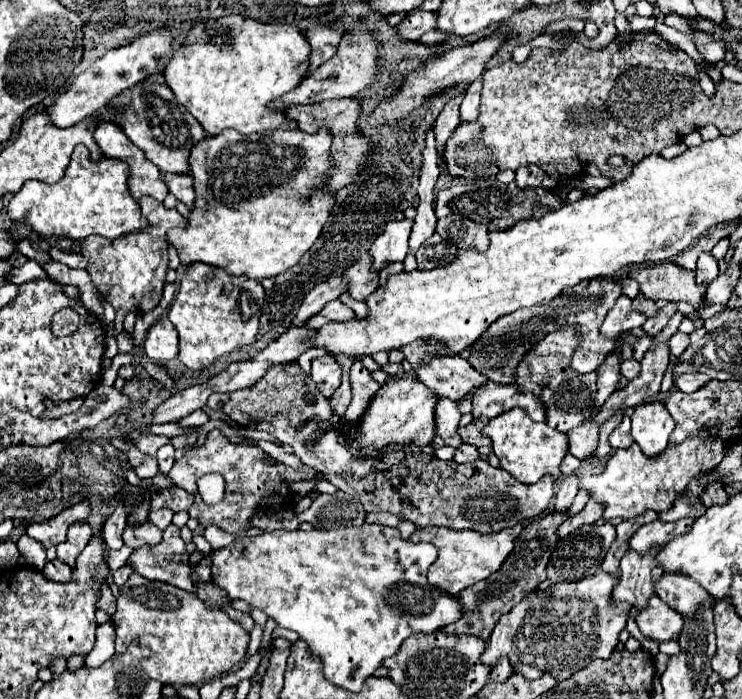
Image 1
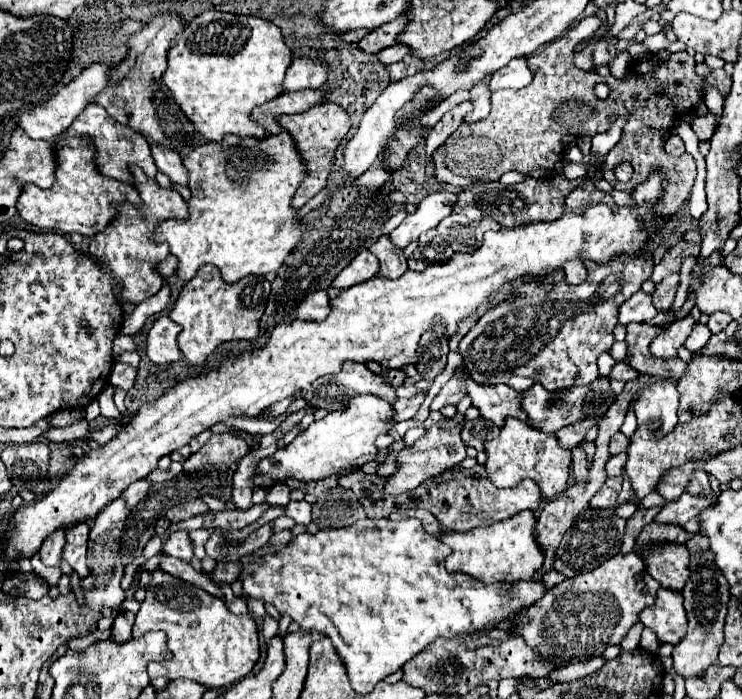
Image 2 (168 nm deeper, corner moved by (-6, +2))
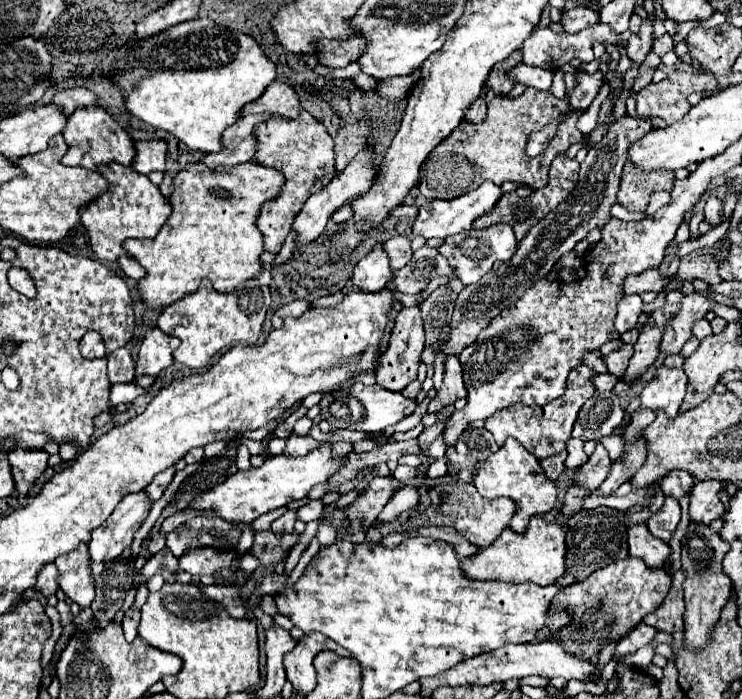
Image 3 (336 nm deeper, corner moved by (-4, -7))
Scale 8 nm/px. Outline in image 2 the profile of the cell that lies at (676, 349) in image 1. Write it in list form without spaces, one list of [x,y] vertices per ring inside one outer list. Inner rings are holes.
[[[695,324],[691,336],[685,342],[685,348],[691,350],[691,352],[697,352],[697,350],[701,350],[707,344],[709,338],[711,338],[711,330],[705,324]]]

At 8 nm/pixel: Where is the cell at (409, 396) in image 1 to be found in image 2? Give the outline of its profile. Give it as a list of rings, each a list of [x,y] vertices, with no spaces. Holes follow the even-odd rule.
[[[355,396],[349,402],[347,410],[329,412],[323,420],[315,420],[303,434],[299,434],[291,444],[279,448],[273,456],[259,460],[253,478],[253,492],[263,488],[269,490],[273,484],[279,484],[287,478],[295,478],[299,482],[321,480],[335,474],[339,468],[363,466],[371,462],[377,454],[375,438],[379,434],[387,434],[393,426],[385,424],[387,418],[393,416],[393,408],[383,404],[377,396]]]

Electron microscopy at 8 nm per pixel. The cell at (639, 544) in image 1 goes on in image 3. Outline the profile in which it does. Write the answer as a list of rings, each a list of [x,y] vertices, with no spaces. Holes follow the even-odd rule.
[[[697,481],[689,493],[689,519],[693,523],[709,525],[717,517],[725,513],[723,503],[719,501],[717,493],[725,485],[719,481]]]

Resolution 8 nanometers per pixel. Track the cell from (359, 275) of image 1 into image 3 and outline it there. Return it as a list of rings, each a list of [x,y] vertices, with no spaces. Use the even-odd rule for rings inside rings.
[[[391,237],[389,241],[383,243],[383,249],[389,257],[393,275],[397,275],[397,271],[405,267],[411,259],[411,241],[407,237]]]

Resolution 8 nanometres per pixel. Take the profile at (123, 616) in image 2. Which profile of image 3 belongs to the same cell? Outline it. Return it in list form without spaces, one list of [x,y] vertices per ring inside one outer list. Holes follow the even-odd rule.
[[[129,609],[123,617],[123,633],[127,641],[133,641],[137,637],[137,625],[139,625],[139,611]]]

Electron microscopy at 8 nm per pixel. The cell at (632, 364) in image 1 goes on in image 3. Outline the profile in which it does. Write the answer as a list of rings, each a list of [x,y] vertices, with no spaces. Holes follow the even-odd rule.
[[[605,373],[605,375],[597,375],[595,379],[593,379],[593,383],[595,383],[595,387],[599,389],[599,391],[611,391],[613,387],[615,387],[615,383],[617,383],[619,379],[617,377],[613,377],[611,373]]]

